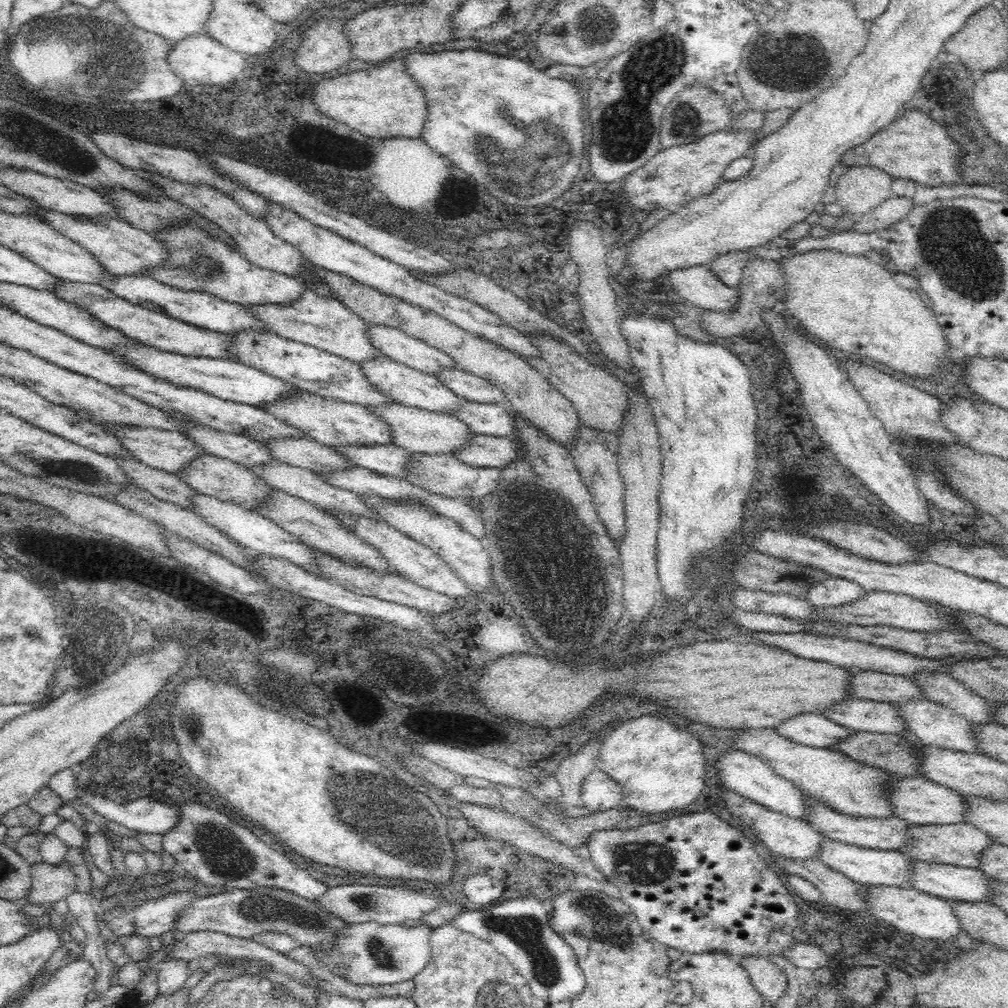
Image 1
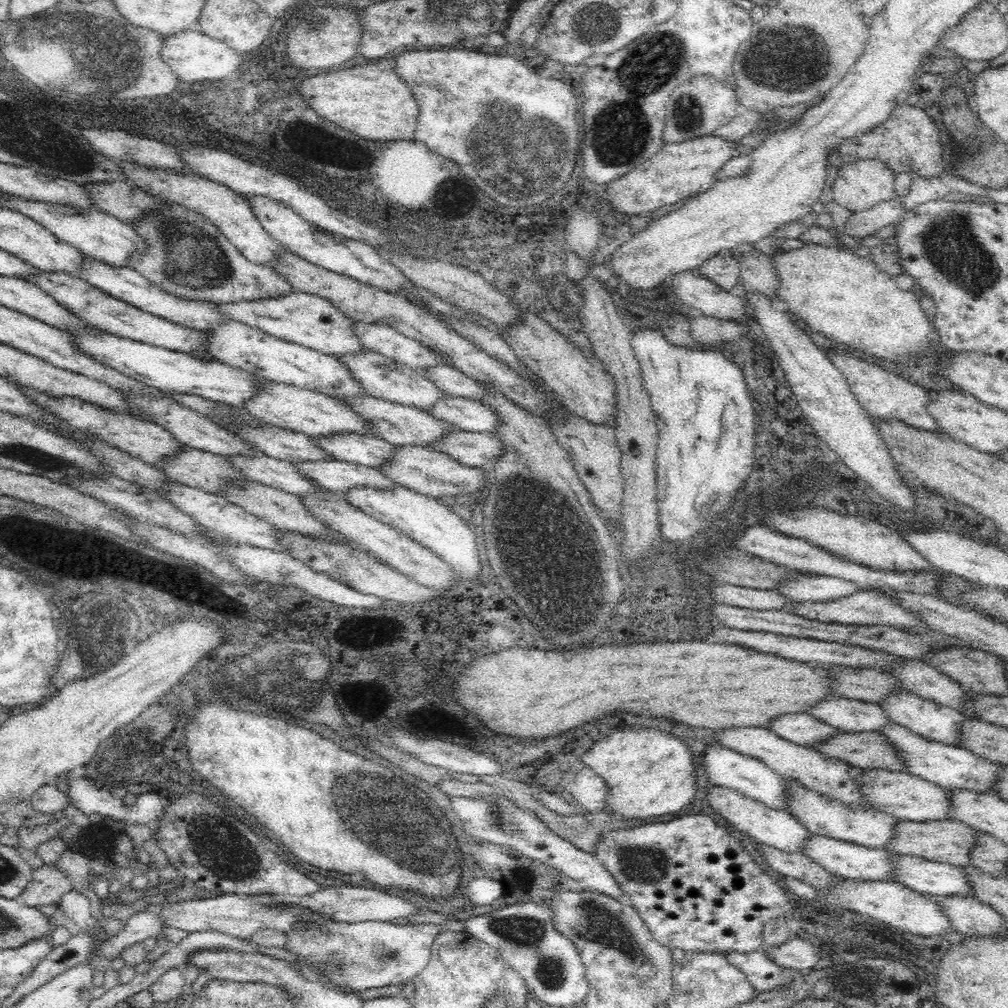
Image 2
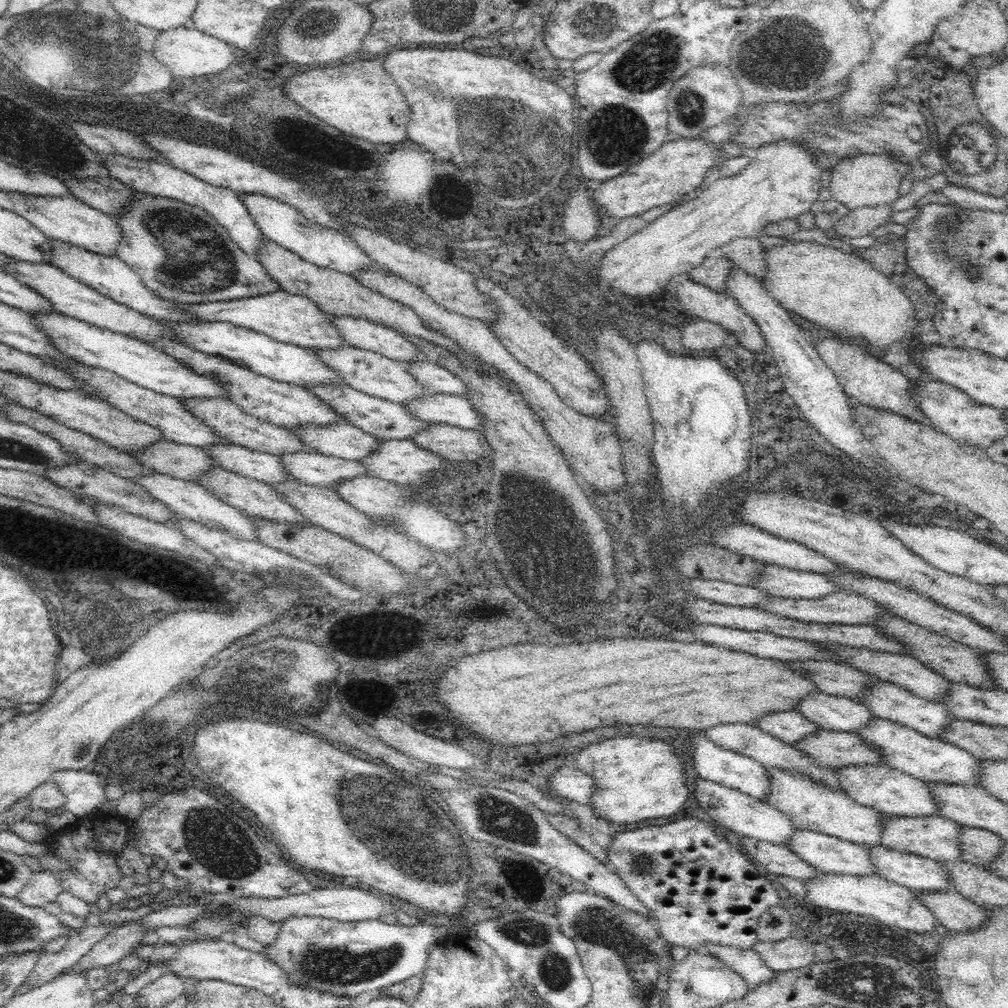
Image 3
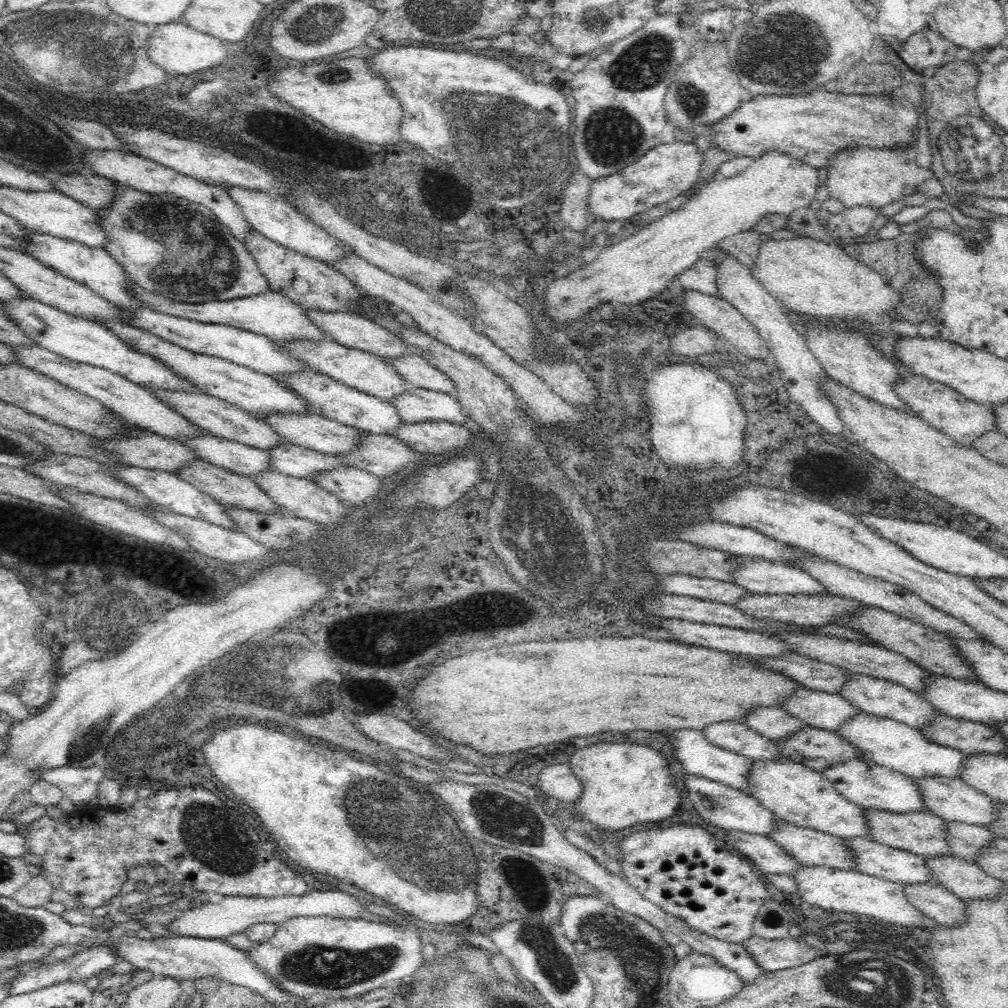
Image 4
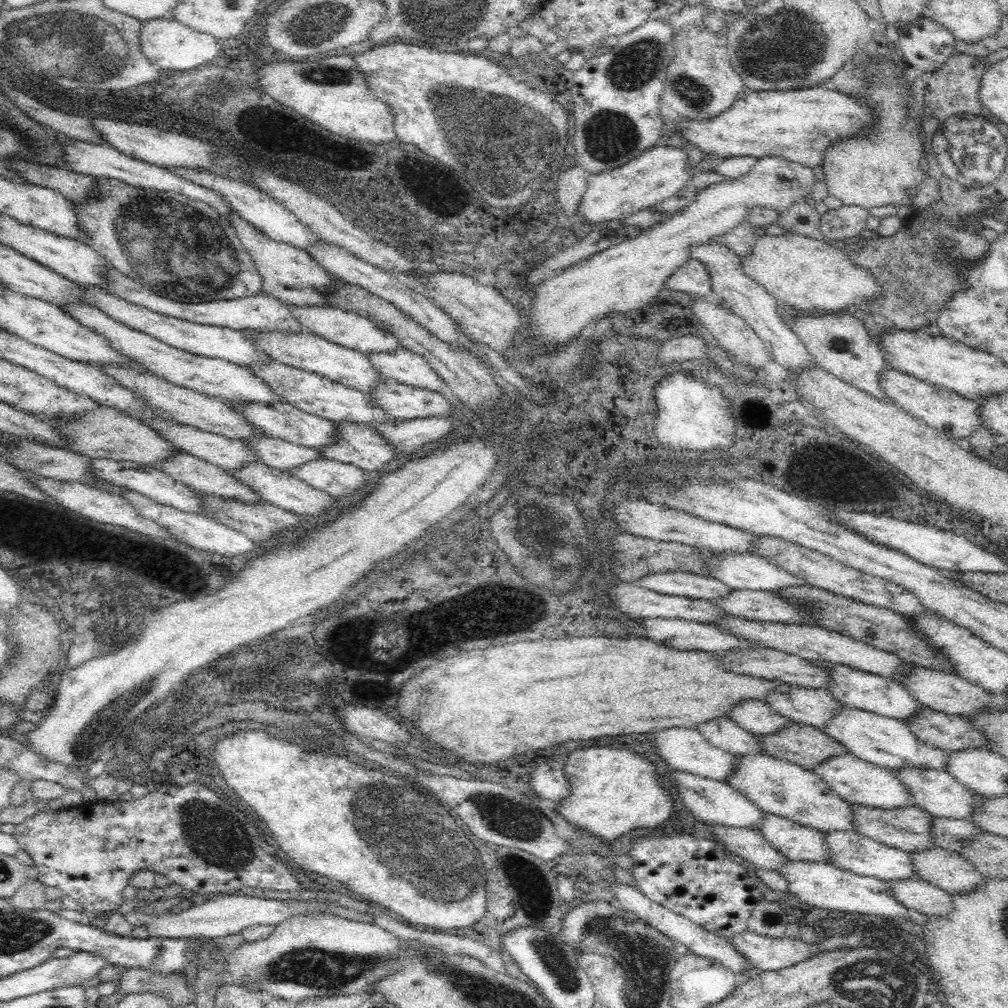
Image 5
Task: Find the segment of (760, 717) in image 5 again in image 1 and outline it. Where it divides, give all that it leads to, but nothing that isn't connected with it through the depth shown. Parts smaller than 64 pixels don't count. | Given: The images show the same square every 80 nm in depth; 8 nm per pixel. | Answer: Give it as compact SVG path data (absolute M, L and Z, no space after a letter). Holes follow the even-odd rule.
M822 713L796 715L796 718L790 718L782 726L778 726L776 732L800 745L828 749L856 734L856 730L832 722Z

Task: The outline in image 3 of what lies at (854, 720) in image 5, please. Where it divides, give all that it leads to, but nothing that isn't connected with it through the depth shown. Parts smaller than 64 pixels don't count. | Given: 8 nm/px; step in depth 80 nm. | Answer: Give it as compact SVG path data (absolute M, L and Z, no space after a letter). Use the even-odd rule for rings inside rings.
M876 717L874 722L866 728L858 729L866 743L880 750L884 763L889 768L904 772L913 778L918 778L929 783L940 782L946 784L962 784L968 786L981 786L980 770L982 762L976 759L967 750L944 742L937 738L927 738L914 729L908 729L896 722Z

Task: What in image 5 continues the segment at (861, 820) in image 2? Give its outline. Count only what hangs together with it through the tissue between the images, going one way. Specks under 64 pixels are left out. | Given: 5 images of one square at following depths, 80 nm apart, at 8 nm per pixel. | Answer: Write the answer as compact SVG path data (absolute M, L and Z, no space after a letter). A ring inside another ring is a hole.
M769 755L737 756L738 764L727 783L764 813L824 831L856 831L852 804L840 798L814 770Z

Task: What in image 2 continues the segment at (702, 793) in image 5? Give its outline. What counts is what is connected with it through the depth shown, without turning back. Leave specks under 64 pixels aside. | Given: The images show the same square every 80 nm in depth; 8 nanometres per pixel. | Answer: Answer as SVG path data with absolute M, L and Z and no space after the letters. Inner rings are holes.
M710 786L710 788L708 788L708 804L710 804L710 809L714 810L717 814L720 814L720 816L723 816L729 824L732 824L731 827L733 829L736 828L740 835L748 834L748 836L752 836L756 842L762 845L772 846L782 852L803 853L803 848L807 845L809 838L812 836L812 834L808 832L808 829L789 812L773 810L762 802L751 800L734 790L723 788L723 786Z

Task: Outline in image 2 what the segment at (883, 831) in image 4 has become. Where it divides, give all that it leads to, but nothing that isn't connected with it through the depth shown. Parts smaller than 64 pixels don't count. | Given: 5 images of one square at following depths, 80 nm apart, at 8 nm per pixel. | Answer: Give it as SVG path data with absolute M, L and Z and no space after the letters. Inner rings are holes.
M959 820L912 822L900 821L896 823L895 831L887 849L894 855L910 855L943 862L954 866L965 867L971 864L971 850L977 843L978 832L971 826Z

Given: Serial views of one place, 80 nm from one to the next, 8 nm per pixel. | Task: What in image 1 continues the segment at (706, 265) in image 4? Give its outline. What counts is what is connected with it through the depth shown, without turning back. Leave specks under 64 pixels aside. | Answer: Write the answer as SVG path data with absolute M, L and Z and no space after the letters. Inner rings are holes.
M752 249L722 254L709 268L724 282L724 285L738 288L746 264L754 258L756 256Z

